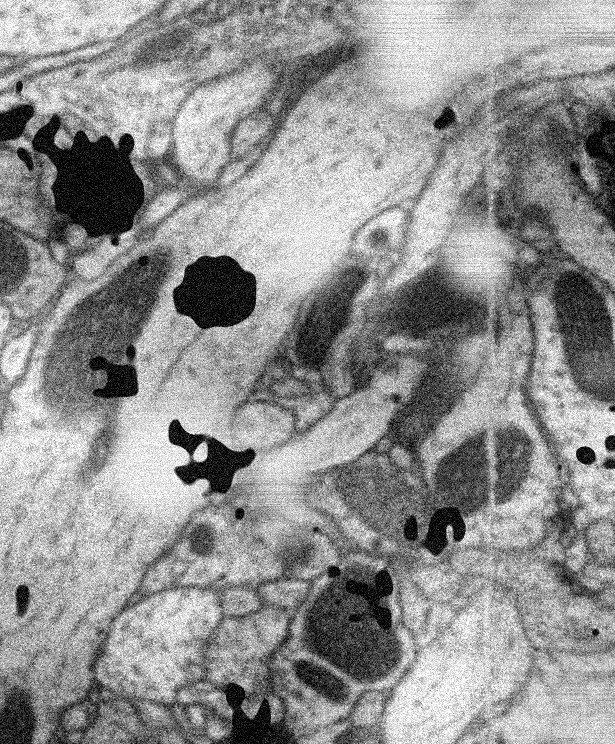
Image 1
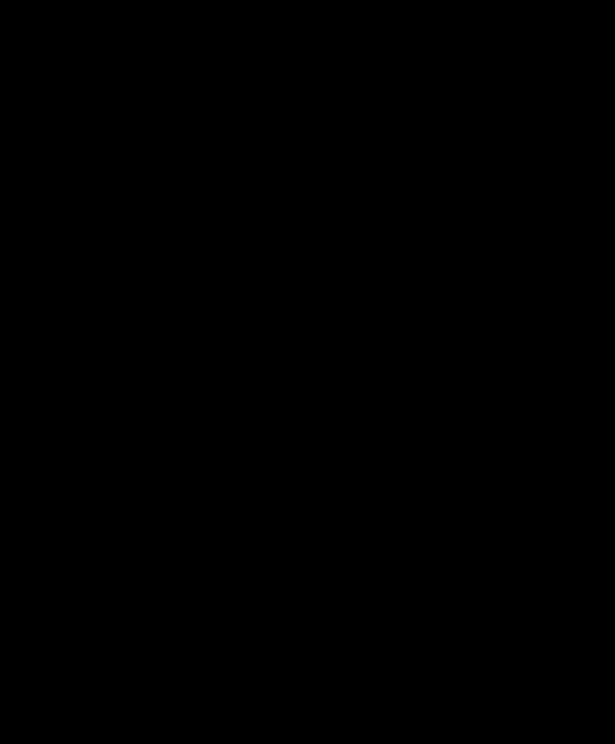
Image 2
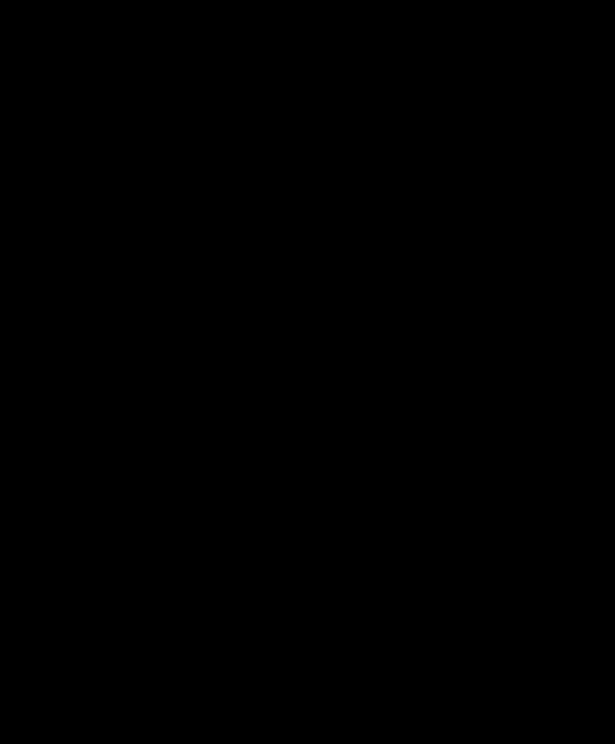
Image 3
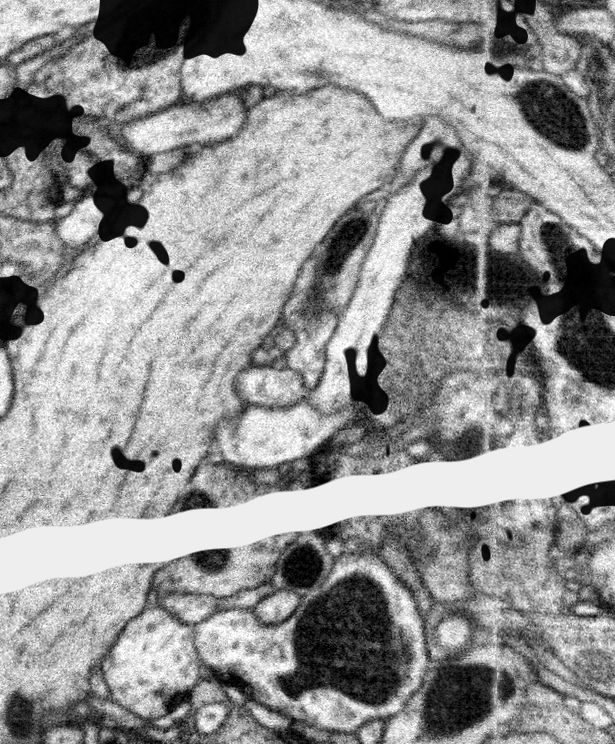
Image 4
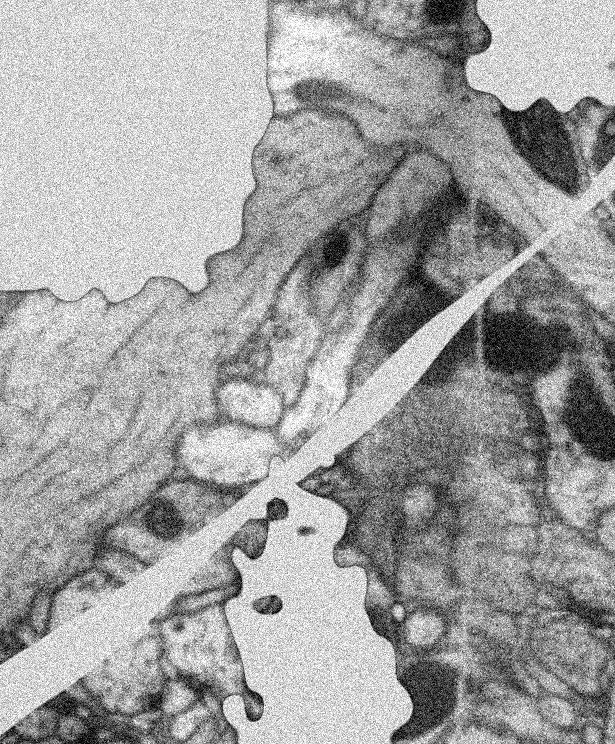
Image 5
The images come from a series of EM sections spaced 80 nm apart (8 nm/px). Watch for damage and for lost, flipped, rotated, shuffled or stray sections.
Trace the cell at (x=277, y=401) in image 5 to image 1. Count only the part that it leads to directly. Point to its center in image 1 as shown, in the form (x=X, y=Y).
(x=259, y=426)

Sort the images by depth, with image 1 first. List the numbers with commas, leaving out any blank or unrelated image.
1, 4, 5

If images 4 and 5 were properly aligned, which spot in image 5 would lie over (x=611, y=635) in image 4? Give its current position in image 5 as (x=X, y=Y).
(x=581, y=636)

